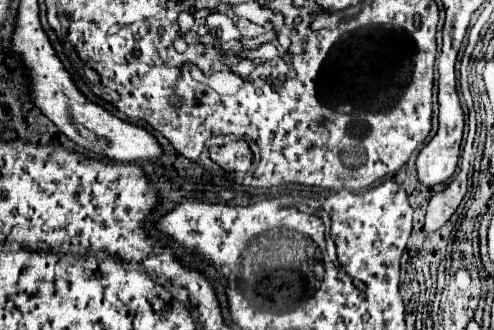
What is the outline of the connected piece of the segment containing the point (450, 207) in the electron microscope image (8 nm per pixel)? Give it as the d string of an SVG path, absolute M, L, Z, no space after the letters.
M470 114L468 116L468 135L466 144L461 155L460 174L438 194L430 198L428 212L426 212L426 232L434 232L442 228L450 216L456 212L460 206L462 198L466 196L468 188L468 176L470 173L471 161L473 158L474 136L470 136Z

